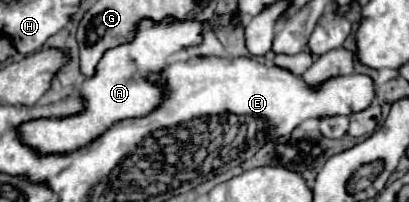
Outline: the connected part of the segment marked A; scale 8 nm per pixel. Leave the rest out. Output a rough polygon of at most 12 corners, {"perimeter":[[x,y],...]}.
{"perimeter":[[164,20],[106,52],[80,94],[86,112],[30,120],[22,140],[72,152],[162,100],[148,84],[170,54],[200,44],[204,24]]}

